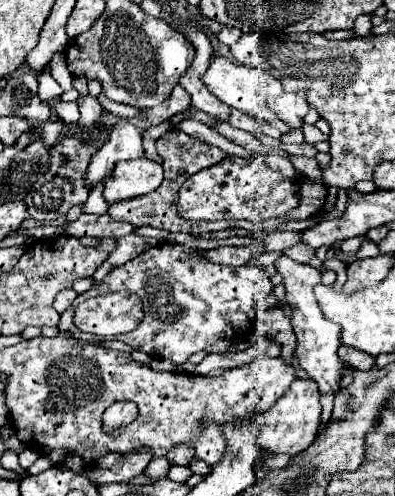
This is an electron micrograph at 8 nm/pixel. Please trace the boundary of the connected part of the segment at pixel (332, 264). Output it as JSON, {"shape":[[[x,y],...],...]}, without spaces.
{"shape":[[[326,259],[323,262],[323,266],[326,269],[333,270],[334,272],[337,273],[337,278],[336,282],[332,284],[332,288],[338,292],[342,286],[344,286],[344,282],[347,280],[347,274],[346,274],[346,269],[347,267],[344,265],[343,262],[341,262],[338,259]]]}

